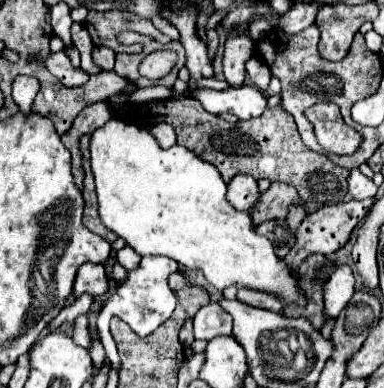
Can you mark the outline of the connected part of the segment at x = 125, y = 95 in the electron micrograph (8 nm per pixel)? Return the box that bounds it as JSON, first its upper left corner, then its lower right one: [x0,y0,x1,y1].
[107,84,349,204]

